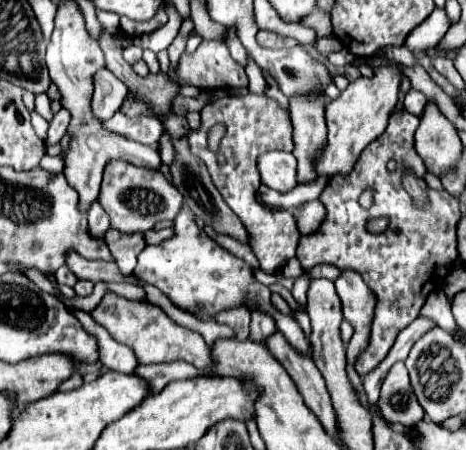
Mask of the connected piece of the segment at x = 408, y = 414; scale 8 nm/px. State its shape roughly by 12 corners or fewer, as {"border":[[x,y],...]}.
{"border":[[403,361],[381,385],[387,421],[413,427],[425,417]]}

